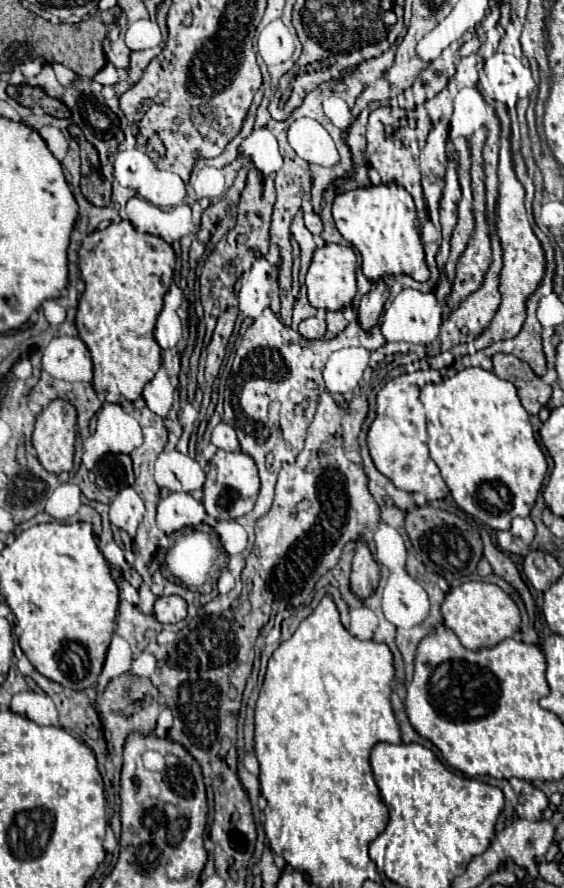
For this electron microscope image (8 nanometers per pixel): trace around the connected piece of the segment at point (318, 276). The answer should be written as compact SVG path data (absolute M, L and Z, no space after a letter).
M326 244L324 248L318 248L314 252L310 270L306 274L308 302L314 308L326 310L326 312L344 310L356 294L356 268L358 268L358 258L352 248L340 246L340 244Z

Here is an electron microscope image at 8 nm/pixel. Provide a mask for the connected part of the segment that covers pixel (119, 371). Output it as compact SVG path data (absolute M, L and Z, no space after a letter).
M128 220L112 222L104 230L92 232L80 252L78 252L78 266L82 272L82 280L86 284L86 290L78 304L76 314L76 326L80 332L80 338L86 342L92 364L94 364L94 388L96 392L104 392L108 402L134 402L142 396L142 388L160 368L160 346L154 338L154 324L162 310L162 298L170 288L174 266L176 266L176 254L168 242L164 242L160 236L138 232Z

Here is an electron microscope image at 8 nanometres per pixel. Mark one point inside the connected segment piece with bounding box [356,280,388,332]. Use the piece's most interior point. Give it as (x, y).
(371, 306)

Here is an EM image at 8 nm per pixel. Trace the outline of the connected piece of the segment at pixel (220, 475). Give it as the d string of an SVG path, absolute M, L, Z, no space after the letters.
M218 450L214 454L214 458L210 460L210 468L206 472L202 504L204 504L206 512L210 516L214 516L216 520L240 518L254 508L258 490L260 490L260 478L258 478L258 468L256 468L254 460L248 454L244 454L242 450L234 450L234 452Z

